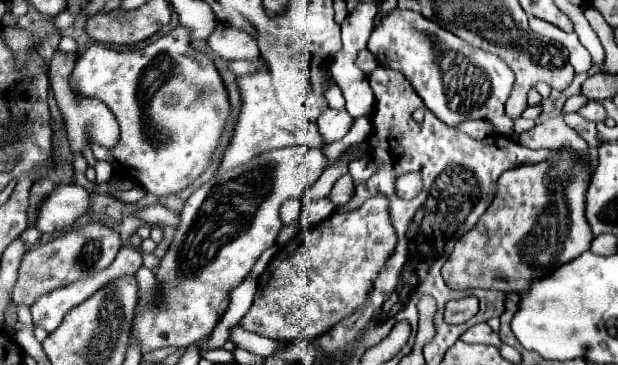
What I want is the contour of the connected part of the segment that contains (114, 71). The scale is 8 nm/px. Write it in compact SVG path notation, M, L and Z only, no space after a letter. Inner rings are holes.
M178 26L158 42L134 52L116 52L102 44L94 44L78 58L70 82L88 98L102 100L120 124L118 144L114 148L104 148L92 142L90 148L94 148L94 156L110 162L120 178L140 184L154 196L182 192L210 166L212 154L218 148L218 140L230 116L230 100L222 76L210 56L192 48L190 30L186 26Z

